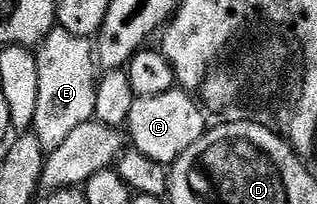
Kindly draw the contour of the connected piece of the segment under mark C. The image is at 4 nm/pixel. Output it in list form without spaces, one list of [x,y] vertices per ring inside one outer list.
[[[183,89],[158,93],[158,97],[136,98],[126,124],[127,138],[135,151],[150,157],[150,161],[158,161],[165,165],[171,165],[178,157],[182,157],[182,153],[186,153],[190,145],[197,143],[206,130],[205,108],[192,99],[195,98]]]

